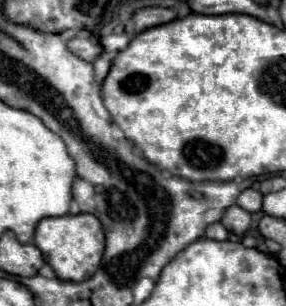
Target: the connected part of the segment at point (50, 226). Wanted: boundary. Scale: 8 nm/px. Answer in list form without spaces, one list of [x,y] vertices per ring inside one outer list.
[[[65,214],[59,218],[47,218],[37,224],[35,230],[35,246],[43,252],[45,262],[55,270],[61,280],[83,282],[89,280],[99,268],[103,250],[105,250],[105,234],[101,222],[93,214]]]

